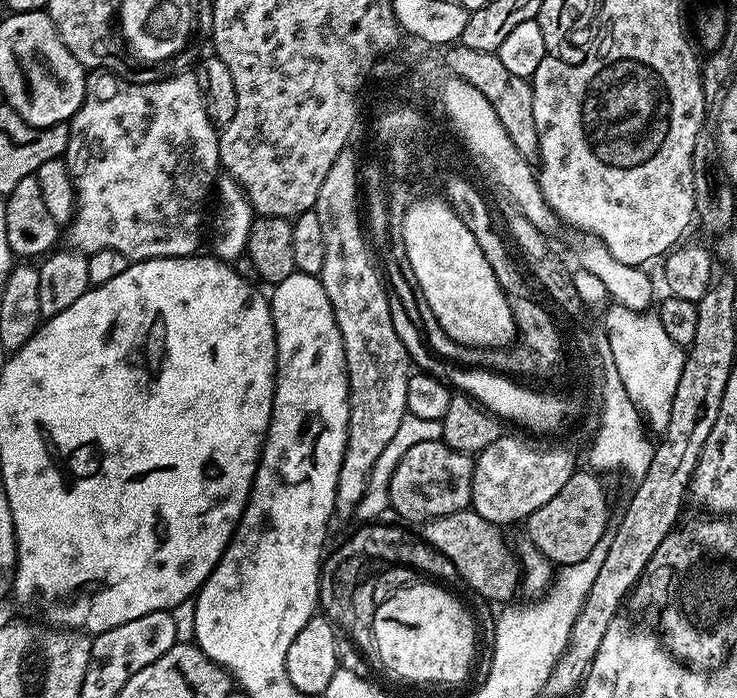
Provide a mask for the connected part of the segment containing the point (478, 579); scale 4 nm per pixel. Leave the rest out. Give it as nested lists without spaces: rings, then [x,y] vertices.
[[[465,510],[429,520],[423,528],[422,539],[434,546],[434,550],[446,554],[450,562],[454,562],[465,585],[468,583],[478,595],[485,596],[488,600],[511,601],[508,599],[520,586],[520,571],[510,544],[508,548],[500,533],[503,531],[497,525],[486,522],[486,518],[482,518],[477,512]]]

